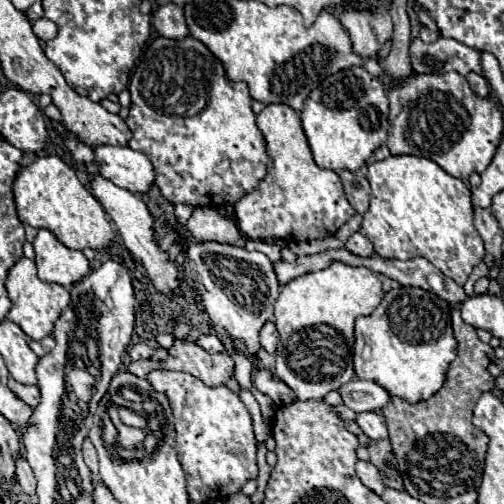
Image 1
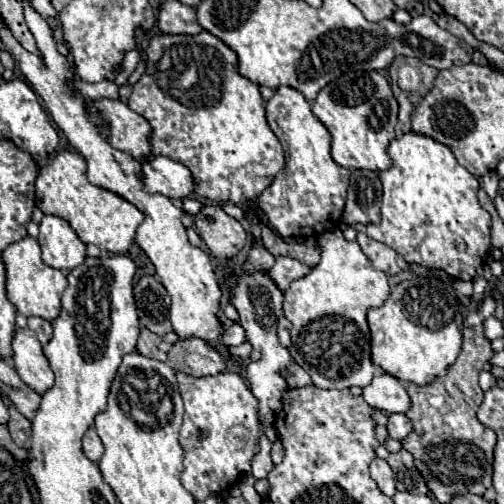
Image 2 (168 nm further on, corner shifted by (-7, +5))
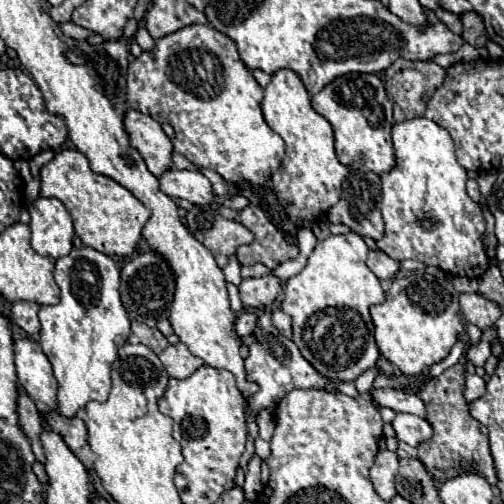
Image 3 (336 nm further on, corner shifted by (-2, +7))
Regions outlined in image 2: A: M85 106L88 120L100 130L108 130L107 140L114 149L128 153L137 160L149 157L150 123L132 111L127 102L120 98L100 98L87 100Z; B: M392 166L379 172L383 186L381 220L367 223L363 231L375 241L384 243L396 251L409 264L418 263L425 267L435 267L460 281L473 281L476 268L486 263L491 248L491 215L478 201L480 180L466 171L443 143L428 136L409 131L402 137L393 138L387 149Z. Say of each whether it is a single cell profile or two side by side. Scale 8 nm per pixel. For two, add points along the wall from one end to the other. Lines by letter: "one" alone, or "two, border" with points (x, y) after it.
A: one
B: one

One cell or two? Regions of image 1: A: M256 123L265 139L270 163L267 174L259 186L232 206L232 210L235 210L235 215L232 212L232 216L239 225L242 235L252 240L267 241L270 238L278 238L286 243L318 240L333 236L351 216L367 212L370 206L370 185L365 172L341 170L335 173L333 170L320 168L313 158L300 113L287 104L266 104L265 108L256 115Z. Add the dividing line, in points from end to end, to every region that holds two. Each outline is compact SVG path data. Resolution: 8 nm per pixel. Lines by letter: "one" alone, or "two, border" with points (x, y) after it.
A: two, border (338, 173), (346, 200), (356, 213)

